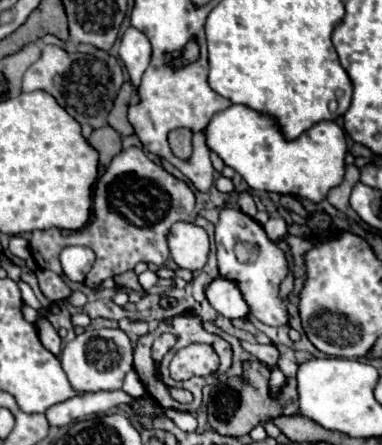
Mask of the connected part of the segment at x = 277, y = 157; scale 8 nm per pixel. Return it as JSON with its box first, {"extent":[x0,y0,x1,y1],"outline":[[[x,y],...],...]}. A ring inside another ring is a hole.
{"extent":[206,105,346,203],"outline":[[[230,105],[228,111],[212,117],[206,129],[206,143],[226,165],[240,173],[254,191],[296,195],[318,203],[344,179],[346,141],[344,131],[334,121],[320,121],[300,137],[286,139],[274,117],[246,105]]]}

